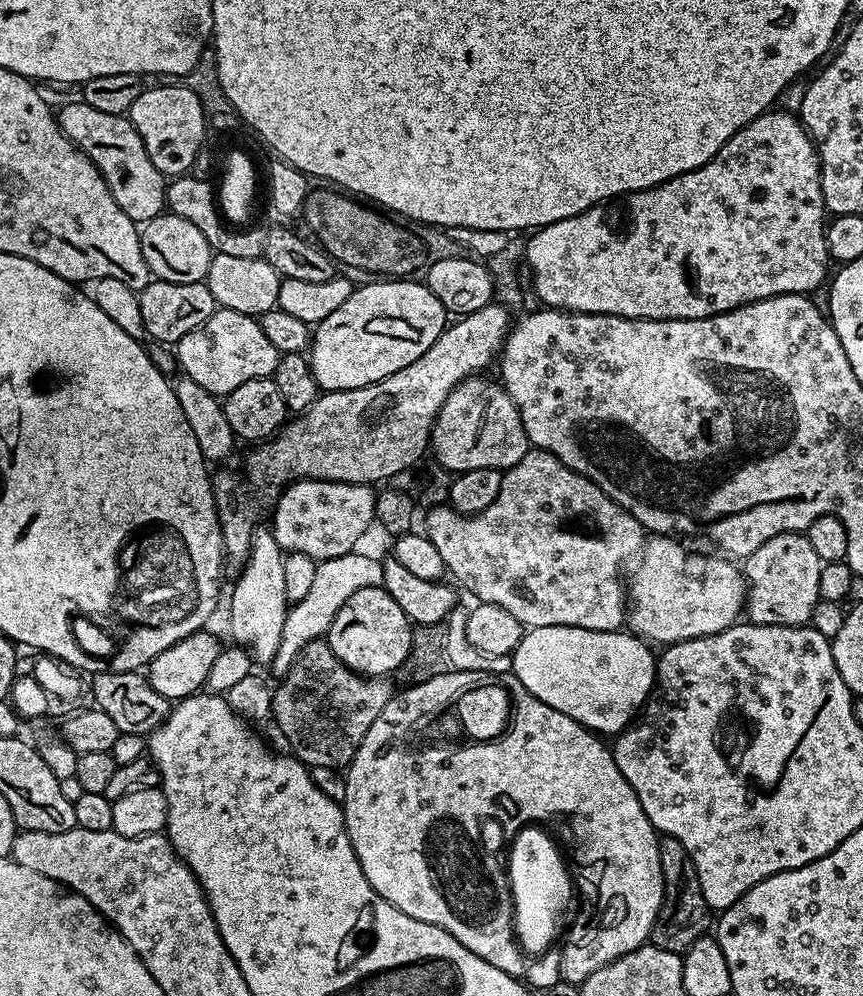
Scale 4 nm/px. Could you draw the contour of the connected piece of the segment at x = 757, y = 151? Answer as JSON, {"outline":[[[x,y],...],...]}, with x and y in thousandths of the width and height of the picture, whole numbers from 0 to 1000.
{"outline":[[[891,110],[874,118],[855,135],[847,137],[832,151],[823,163],[812,169],[800,171],[789,177],[776,179],[769,185],[760,185],[746,193],[731,194],[708,207],[680,209],[674,215],[662,217],[635,225],[632,229],[618,232],[610,241],[610,265],[616,268],[616,285],[627,306],[656,313],[679,315],[702,315],[720,317],[727,321],[803,321],[823,319],[845,313],[861,305],[886,301],[893,297],[920,295],[930,297],[941,294],[950,285],[961,280],[962,258],[957,247],[957,210],[952,199],[950,182],[950,154],[942,138],[936,136],[932,126],[917,112]]]}

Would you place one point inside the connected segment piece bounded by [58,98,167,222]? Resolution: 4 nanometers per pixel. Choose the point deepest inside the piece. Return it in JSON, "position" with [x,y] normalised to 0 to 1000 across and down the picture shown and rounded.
{"position":[129,142]}

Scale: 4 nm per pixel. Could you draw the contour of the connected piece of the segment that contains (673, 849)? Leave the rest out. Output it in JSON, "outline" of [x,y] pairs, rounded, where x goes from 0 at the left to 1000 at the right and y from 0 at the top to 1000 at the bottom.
{"outline":[[[769,839],[766,842],[765,864],[767,865],[769,901],[756,931],[753,947],[767,954],[790,958],[809,941],[822,935],[823,913],[813,898],[813,886],[809,886],[809,873],[804,873],[804,865],[800,861],[800,857],[795,857],[795,849],[790,849],[790,845],[786,845],[786,841]]]}

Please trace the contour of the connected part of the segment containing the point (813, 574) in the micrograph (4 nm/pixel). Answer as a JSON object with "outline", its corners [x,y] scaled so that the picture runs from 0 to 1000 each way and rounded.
{"outline":[[[907,534],[878,548],[874,556],[864,559],[860,566],[860,573],[864,583],[863,615],[866,621],[881,628],[935,628],[941,620],[942,612],[950,603],[948,596],[948,576],[951,563],[939,548],[935,537],[930,534]]]}

